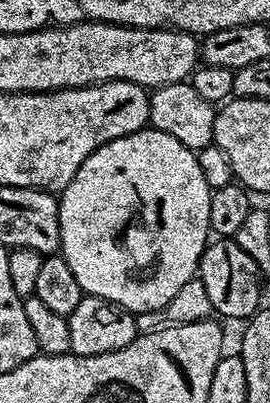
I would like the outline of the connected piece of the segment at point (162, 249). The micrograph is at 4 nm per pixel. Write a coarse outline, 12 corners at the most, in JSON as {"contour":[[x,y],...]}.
{"contour":[[148,126],[58,197],[84,293],[136,314],[196,279],[213,189]]}

